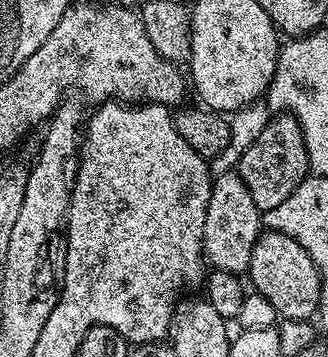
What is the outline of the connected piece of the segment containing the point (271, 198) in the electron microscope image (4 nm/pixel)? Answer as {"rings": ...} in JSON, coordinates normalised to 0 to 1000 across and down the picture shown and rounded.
{"rings":[[[860,317],[814,342],[790,384],[741,423],[720,479],[796,591],[851,577],[930,496],[945,493],[936,412],[924,401],[924,367],[905,331]]]}

